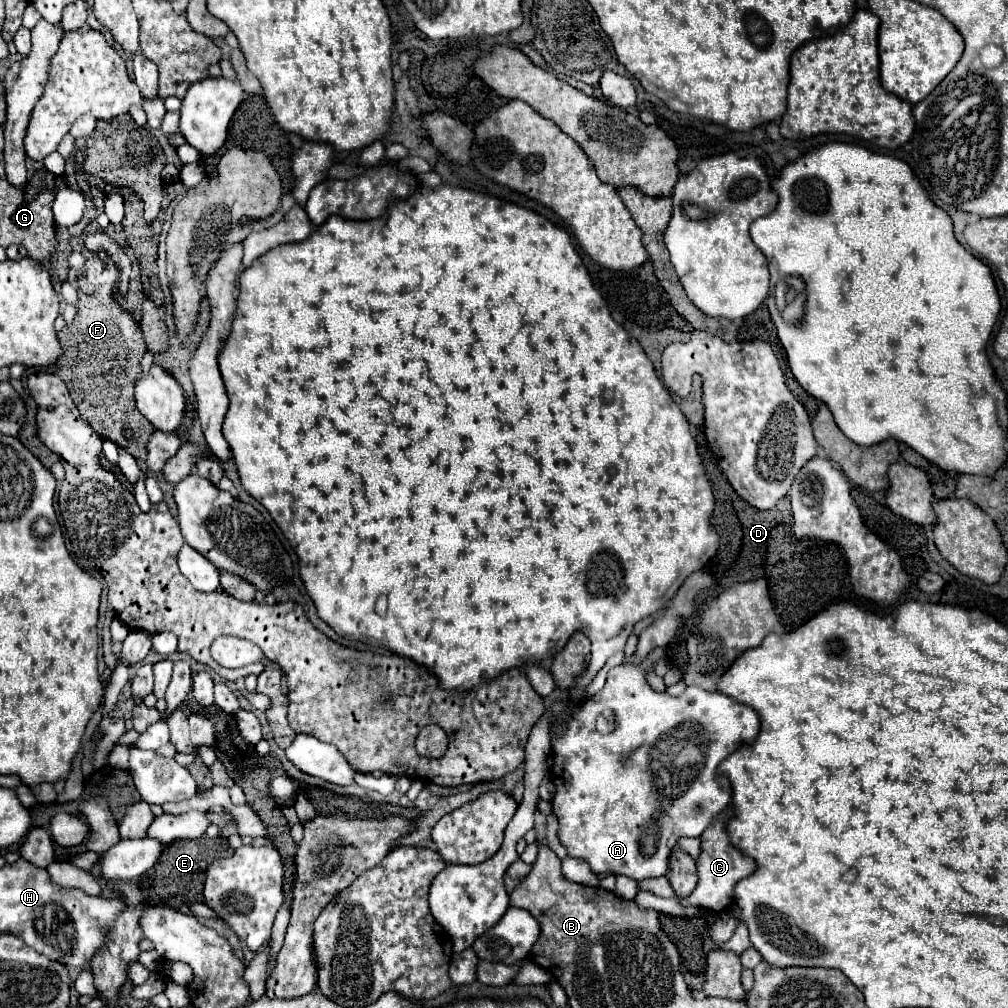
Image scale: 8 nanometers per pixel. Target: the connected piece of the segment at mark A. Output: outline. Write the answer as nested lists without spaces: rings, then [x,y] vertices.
[[[656,648],[654,652],[650,652],[646,656],[646,660],[640,666],[622,664],[622,666],[612,668],[608,672],[604,688],[594,698],[590,698],[582,708],[578,708],[572,714],[572,718],[566,724],[564,732],[560,732],[556,736],[556,740],[552,742],[554,768],[550,772],[550,778],[552,778],[552,782],[556,784],[556,790],[558,790],[556,796],[554,796],[554,800],[552,800],[552,810],[554,810],[554,816],[558,818],[558,840],[562,842],[562,846],[566,846],[568,856],[580,854],[580,858],[590,864],[590,870],[594,874],[602,874],[602,872],[622,874],[622,876],[628,876],[628,878],[638,880],[638,882],[646,880],[646,878],[664,876],[668,872],[668,860],[670,860],[672,848],[676,846],[676,840],[680,836],[688,836],[688,832],[694,832],[694,836],[700,836],[706,830],[706,826],[732,800],[732,786],[730,786],[728,778],[726,776],[718,776],[720,762],[724,758],[728,758],[732,752],[736,752],[738,748],[752,744],[756,740],[758,732],[760,732],[760,718],[758,718],[758,714],[750,706],[746,706],[742,702],[736,702],[734,698],[730,698],[730,696],[726,696],[722,692],[708,692],[708,690],[702,690],[702,688],[688,688],[678,698],[668,696],[666,692],[664,694],[654,692],[648,686],[648,682],[646,682],[646,670],[654,668],[654,664],[658,662],[658,658],[664,658],[664,654],[666,654],[664,648]]]

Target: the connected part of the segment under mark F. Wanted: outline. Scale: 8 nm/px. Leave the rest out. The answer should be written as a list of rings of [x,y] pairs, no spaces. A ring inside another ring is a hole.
[[[114,272],[112,276],[98,276],[98,288],[94,288],[90,294],[78,288],[80,302],[76,318],[70,326],[58,332],[58,338],[64,346],[64,356],[58,364],[44,370],[58,374],[66,382],[76,408],[102,438],[126,448],[136,460],[144,460],[146,442],[154,434],[154,426],[150,426],[150,422],[136,408],[134,382],[138,380],[138,374],[142,374],[140,360],[146,352],[146,344],[136,320],[114,302],[114,280]],[[124,422],[128,422],[134,430],[132,444],[128,444],[122,436]]]

